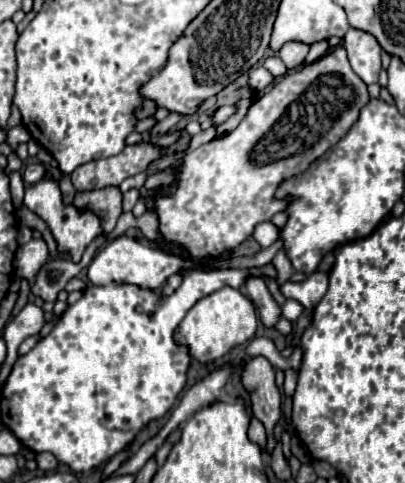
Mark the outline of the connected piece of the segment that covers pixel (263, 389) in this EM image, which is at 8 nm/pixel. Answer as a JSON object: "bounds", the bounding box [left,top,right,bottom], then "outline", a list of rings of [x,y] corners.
{"bounds":[241,356,281,454],"outline":[[[265,356],[249,358],[243,364],[241,384],[249,392],[253,416],[259,418],[269,434],[267,452],[271,454],[275,440],[273,440],[273,426],[281,418],[281,394],[275,386],[275,368],[269,364]]]}

